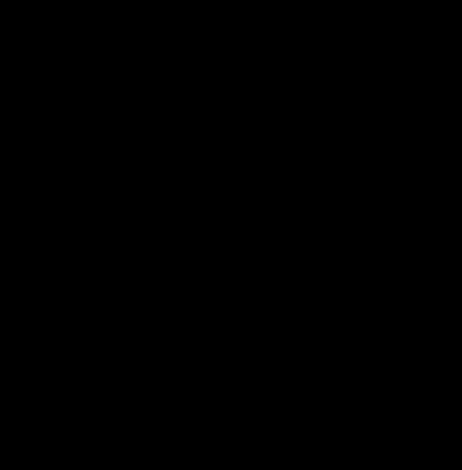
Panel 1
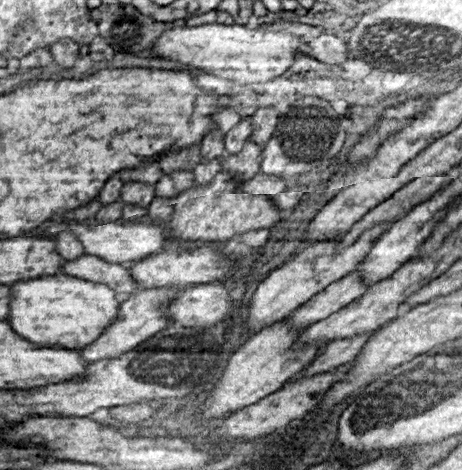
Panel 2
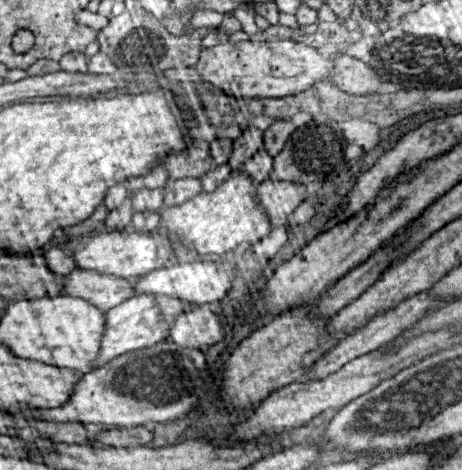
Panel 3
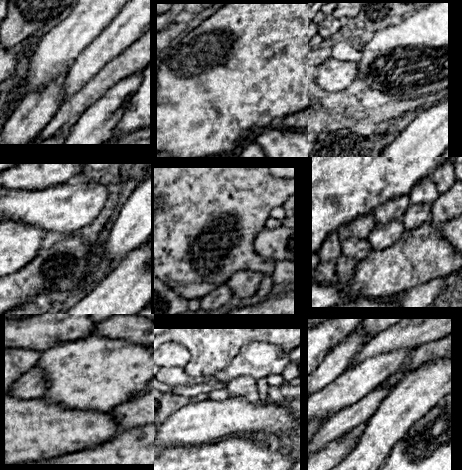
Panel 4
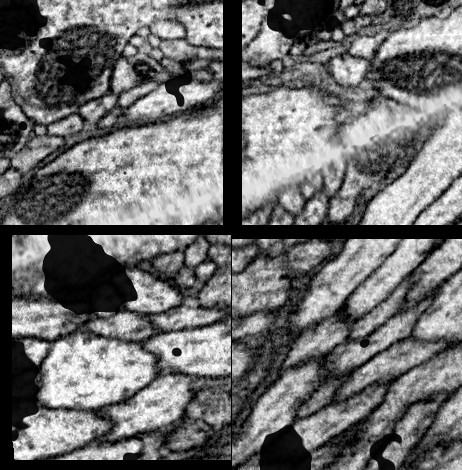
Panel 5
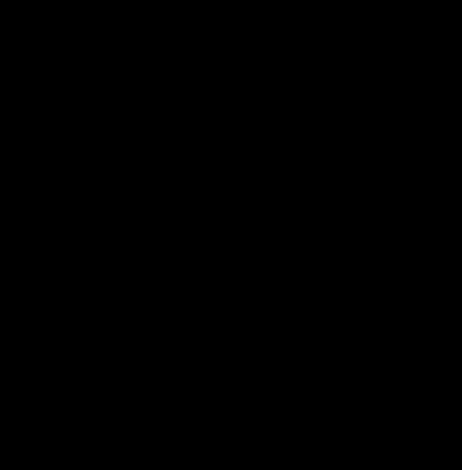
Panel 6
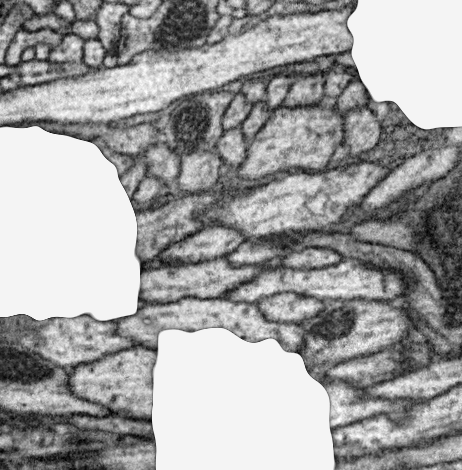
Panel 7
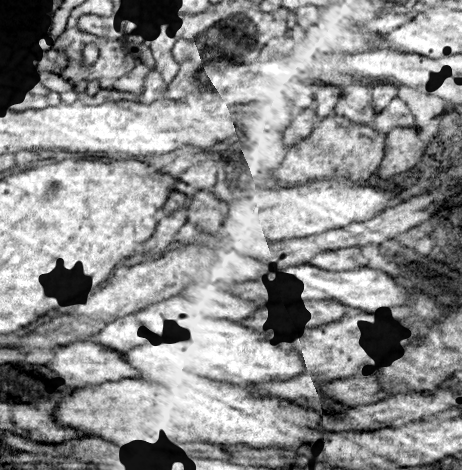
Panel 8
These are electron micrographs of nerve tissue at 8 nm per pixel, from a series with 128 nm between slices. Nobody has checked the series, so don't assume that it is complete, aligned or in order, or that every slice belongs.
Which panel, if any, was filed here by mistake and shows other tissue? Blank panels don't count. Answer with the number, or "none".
none

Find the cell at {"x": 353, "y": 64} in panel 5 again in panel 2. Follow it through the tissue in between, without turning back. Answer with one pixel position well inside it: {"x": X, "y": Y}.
{"x": 329, "y": 50}

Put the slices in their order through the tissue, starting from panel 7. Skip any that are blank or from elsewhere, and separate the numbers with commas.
7, 8, 3, 2, 4, 5

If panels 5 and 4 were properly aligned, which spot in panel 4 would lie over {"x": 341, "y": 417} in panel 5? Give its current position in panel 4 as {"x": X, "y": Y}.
{"x": 318, "y": 414}

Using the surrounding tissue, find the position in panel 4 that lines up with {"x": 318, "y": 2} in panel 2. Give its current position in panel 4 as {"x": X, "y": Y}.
{"x": 337, "y": 32}

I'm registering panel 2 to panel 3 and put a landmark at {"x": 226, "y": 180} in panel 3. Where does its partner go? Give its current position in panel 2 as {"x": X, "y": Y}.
{"x": 224, "y": 164}

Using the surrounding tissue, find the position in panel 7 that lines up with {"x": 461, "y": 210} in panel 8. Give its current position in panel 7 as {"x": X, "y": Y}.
{"x": 415, "y": 197}

